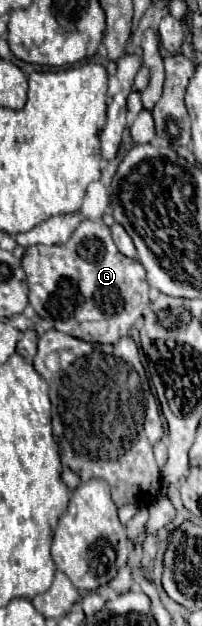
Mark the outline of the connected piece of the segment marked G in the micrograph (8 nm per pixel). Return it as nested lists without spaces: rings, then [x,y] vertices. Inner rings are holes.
[[[82,220],[66,244],[60,246],[40,244],[26,248],[26,254],[22,256],[22,268],[28,276],[26,278],[28,300],[34,306],[34,310],[42,318],[52,322],[56,330],[82,338],[86,342],[102,342],[102,344],[118,342],[118,336],[126,334],[126,330],[132,326],[132,320],[138,316],[142,306],[148,304],[148,282],[142,264],[128,260],[116,250],[110,236],[110,228],[102,220],[96,222]]]

